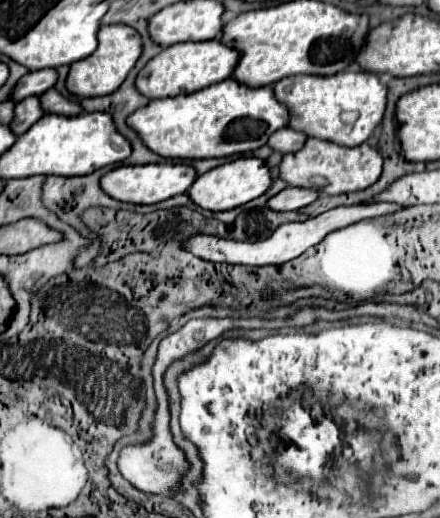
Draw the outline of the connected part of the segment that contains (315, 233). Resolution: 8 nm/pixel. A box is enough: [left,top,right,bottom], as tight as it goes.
[184,203,400,267]

